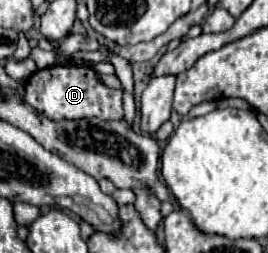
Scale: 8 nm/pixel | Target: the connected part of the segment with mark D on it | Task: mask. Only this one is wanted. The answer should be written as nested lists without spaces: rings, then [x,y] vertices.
[[[50,66],[44,70],[36,70],[26,80],[24,102],[34,110],[42,112],[50,120],[80,120],[80,118],[102,118],[102,120],[122,120],[122,94],[124,90],[108,88],[100,82],[98,74],[90,66]]]

